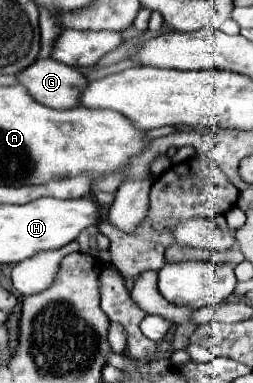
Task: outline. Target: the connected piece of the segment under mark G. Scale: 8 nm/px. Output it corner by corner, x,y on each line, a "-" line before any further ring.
53,58
35,60
35,64
19,72
17,78
35,100
63,110
79,106
79,96
87,88
87,78
77,68

